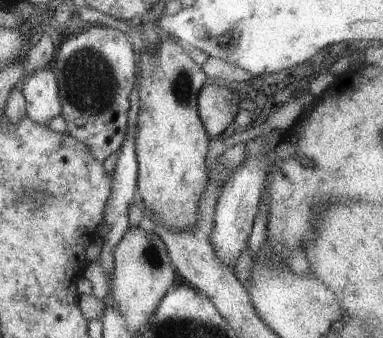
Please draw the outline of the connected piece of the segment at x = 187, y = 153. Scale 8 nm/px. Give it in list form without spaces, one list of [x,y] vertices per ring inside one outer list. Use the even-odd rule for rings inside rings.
[[[162,34],[161,40],[157,44],[158,48],[154,49],[153,53],[145,48],[143,54],[141,54],[139,58],[139,112],[136,120],[136,135],[134,138],[136,161],[138,164],[136,176],[136,196],[139,197],[139,205],[142,207],[143,211],[149,211],[154,214],[156,218],[156,225],[161,224],[163,227],[167,227],[173,231],[193,231],[194,229],[196,230],[196,222],[198,219],[198,202],[200,196],[206,189],[206,184],[208,183],[208,174],[205,170],[205,154],[207,152],[207,143],[210,138],[205,132],[201,119],[199,118],[196,101],[197,93],[203,86],[203,83],[207,82],[207,78],[205,74],[203,74],[201,67],[189,58],[189,55],[187,54],[188,48],[180,43],[176,38],[173,38],[173,36],[168,36],[169,34]]]

